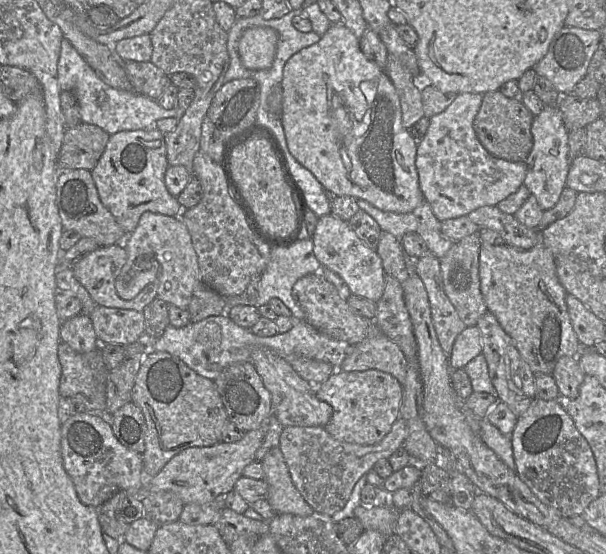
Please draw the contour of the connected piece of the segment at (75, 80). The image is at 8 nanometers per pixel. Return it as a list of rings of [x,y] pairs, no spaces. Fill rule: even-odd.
[[[64,38],[61,43],[60,56],[58,60],[58,84],[61,91],[70,91],[75,95],[79,104],[82,122],[97,125],[110,136],[120,131],[156,128],[156,122],[162,118],[173,117],[179,121],[185,112],[180,111],[177,107],[171,110],[164,109],[158,104],[156,100],[139,95],[134,91],[123,91],[110,87],[97,76],[95,71],[77,52],[73,45]]]

